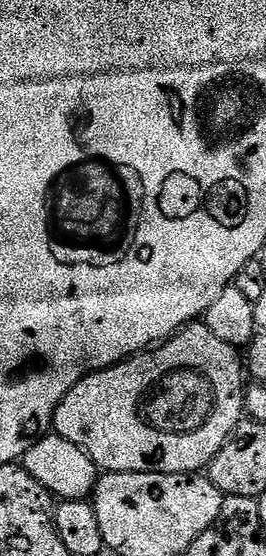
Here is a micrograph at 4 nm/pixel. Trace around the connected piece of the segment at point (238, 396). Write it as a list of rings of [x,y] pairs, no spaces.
[[[188,324],[179,333],[171,335],[167,341],[158,343],[154,348],[134,354],[132,358],[126,358],[107,370],[93,372],[88,378],[82,378],[68,392],[65,400],[57,404],[53,423],[54,433],[69,440],[69,444],[77,444],[77,448],[84,450],[93,460],[96,468],[108,474],[197,474],[206,471],[213,456],[217,456],[217,452],[225,448],[229,436],[245,418],[245,362],[239,354],[240,351],[236,347],[225,344],[225,340],[213,336],[213,332],[209,332],[205,324]]]

